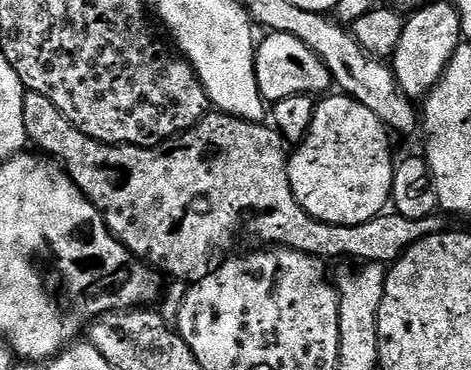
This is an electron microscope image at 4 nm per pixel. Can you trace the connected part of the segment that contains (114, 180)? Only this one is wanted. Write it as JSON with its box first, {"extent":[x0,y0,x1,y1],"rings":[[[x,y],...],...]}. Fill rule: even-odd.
{"extent":[23,93,445,280],"rings":[[[24,93],[23,112],[28,139],[34,145],[36,142],[48,154],[48,159],[56,158],[51,160],[58,163],[71,183],[99,209],[108,232],[138,261],[154,268],[160,275],[186,280],[202,278],[212,269],[216,259],[230,251],[227,249],[234,244],[238,234],[260,238],[263,241],[260,243],[271,248],[296,250],[320,260],[356,258],[359,264],[390,264],[421,239],[442,234],[445,230],[439,216],[409,220],[409,216],[394,212],[384,212],[356,226],[317,220],[305,212],[293,196],[287,175],[287,158],[279,151],[276,135],[270,129],[267,131],[263,122],[247,122],[228,114],[208,112],[196,126],[158,146],[105,146],[65,120],[45,96]]]}

